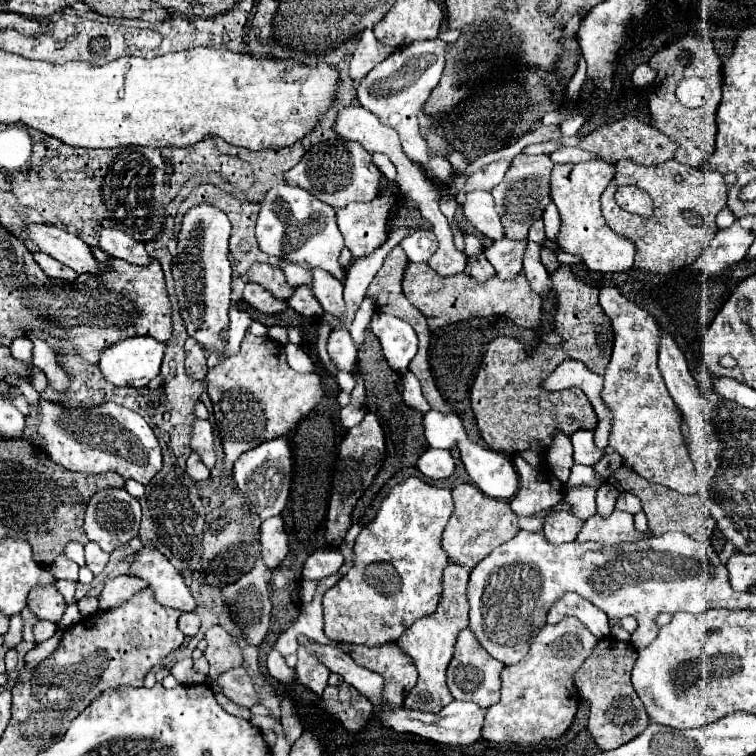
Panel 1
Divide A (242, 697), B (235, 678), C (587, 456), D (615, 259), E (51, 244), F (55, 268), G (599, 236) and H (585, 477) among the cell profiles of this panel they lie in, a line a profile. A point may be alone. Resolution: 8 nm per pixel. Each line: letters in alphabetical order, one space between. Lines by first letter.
A B
C
D G
E
F
H

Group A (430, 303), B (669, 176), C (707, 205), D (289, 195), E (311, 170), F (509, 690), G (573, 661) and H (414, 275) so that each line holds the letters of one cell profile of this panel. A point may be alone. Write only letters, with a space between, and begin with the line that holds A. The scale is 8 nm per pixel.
A H
B C
D
E
F G

